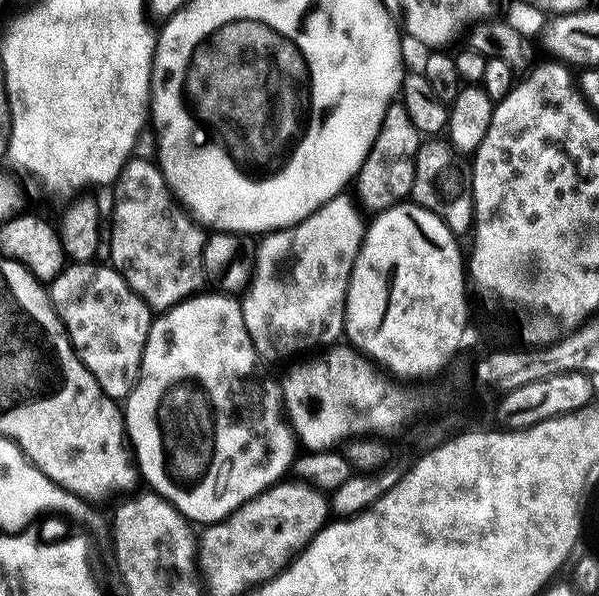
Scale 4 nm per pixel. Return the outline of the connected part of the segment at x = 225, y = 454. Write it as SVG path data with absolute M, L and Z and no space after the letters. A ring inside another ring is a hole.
M208 291L200 292L194 297L188 297L186 301L179 302L178 305L174 305L172 309L160 312L158 316L151 322L151 330L147 336L147 342L145 343L145 351L143 352L143 362L141 363L141 371L139 372L139 382L133 387L133 391L127 398L125 398L125 437L129 442L130 448L133 450L133 461L137 466L138 472L148 481L150 488L154 492L158 493L163 500L169 502L175 510L181 514L181 516L187 518L192 523L198 523L200 526L206 527L215 524L217 521L222 521L223 518L229 516L235 509L240 509L246 501L251 501L259 493L264 493L266 489L271 488L272 485L282 482L284 478L288 476L289 470L292 468L293 462L297 456L297 438L285 416L285 410L281 404L281 389L278 384L271 385L266 389L257 378L254 377L255 364L260 364L261 358L255 351L255 344L253 339L249 335L249 331L245 327L245 315L243 314L243 306L234 296L228 295L222 291L211 291L215 293L207 293Z

